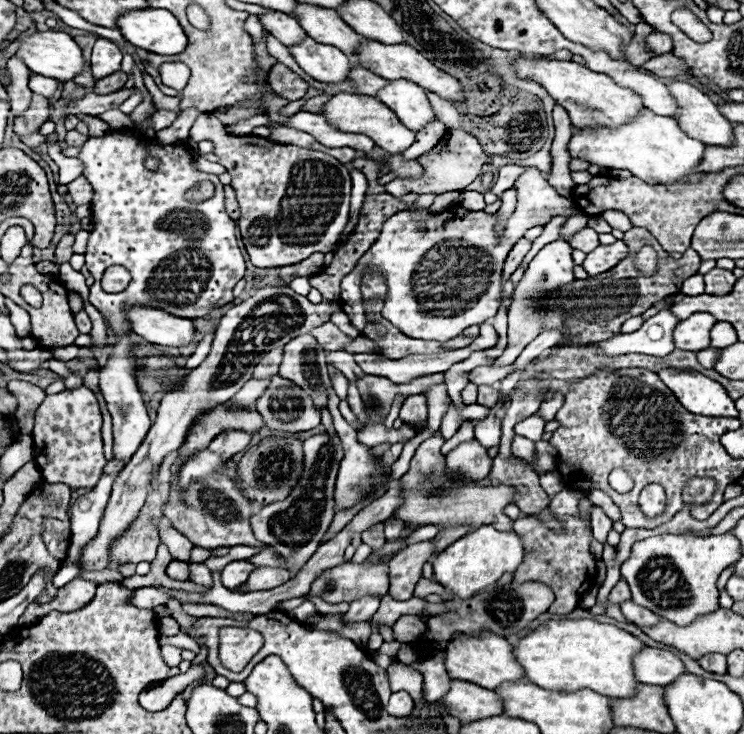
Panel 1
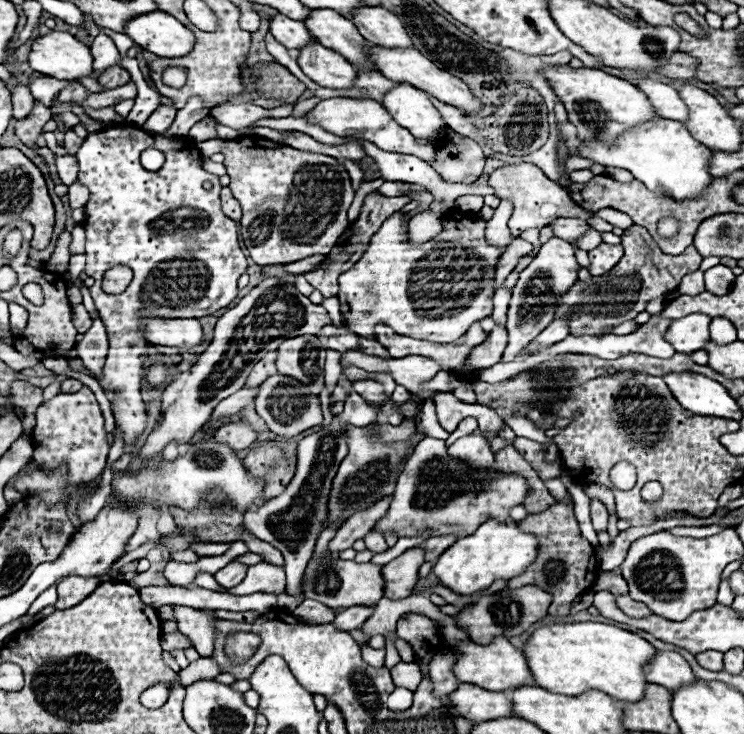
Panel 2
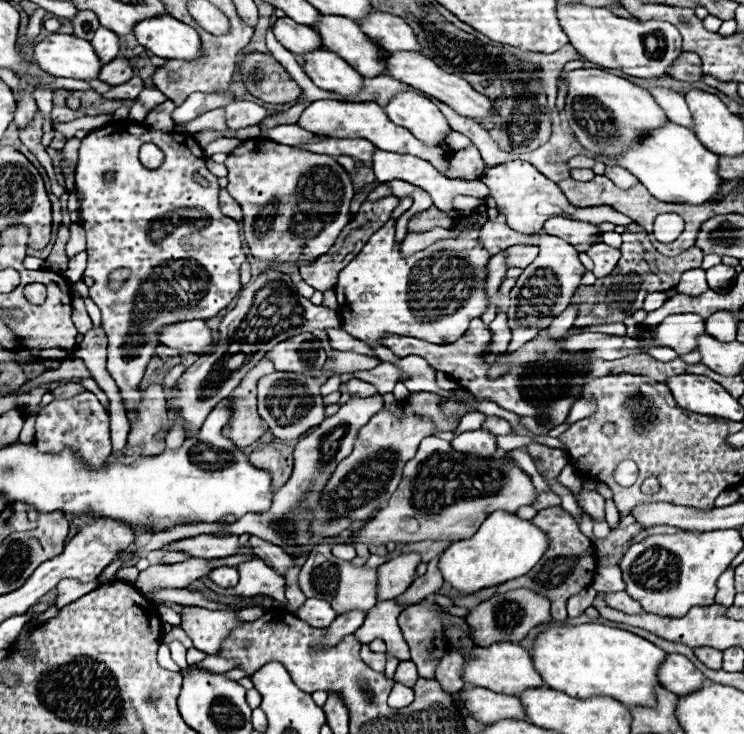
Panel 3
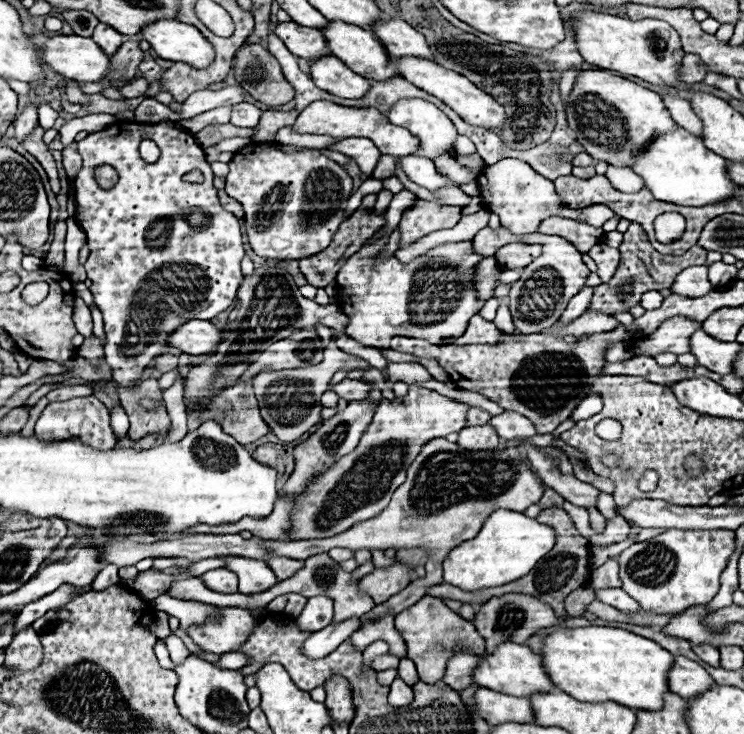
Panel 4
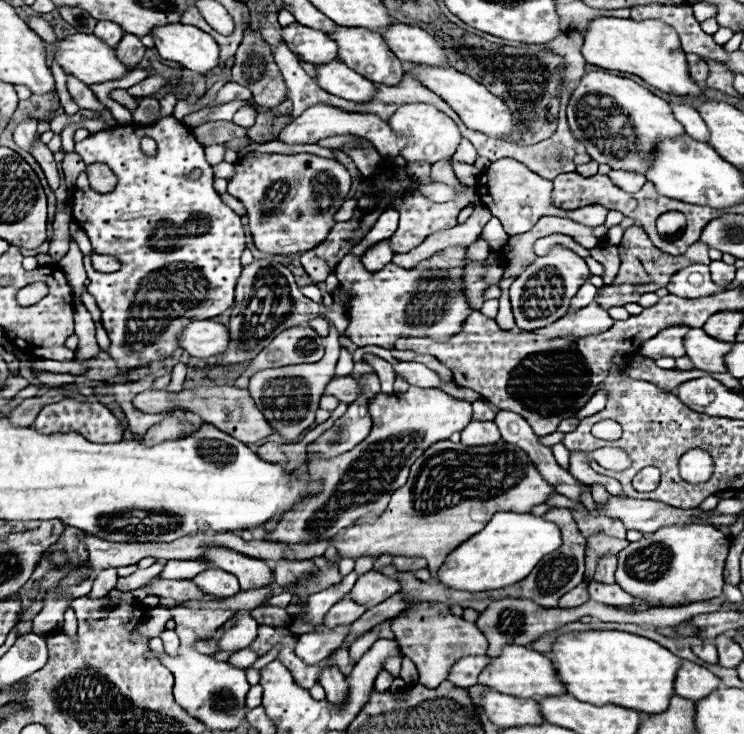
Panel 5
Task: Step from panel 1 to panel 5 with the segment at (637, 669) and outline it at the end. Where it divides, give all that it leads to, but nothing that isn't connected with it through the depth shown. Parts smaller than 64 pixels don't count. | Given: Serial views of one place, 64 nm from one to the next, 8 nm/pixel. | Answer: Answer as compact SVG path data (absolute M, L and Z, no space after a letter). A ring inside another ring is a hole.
M682 660L682 666L676 672L676 680L674 680L674 692L678 696L698 702L700 698L704 698L712 690L716 690L716 686L722 686L718 676L714 676L710 670L698 666L690 660Z

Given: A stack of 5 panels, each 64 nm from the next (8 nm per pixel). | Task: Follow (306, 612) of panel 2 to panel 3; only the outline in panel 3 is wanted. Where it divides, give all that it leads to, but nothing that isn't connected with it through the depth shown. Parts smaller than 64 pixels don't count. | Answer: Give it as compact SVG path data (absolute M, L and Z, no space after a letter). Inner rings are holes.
M306 600L296 612L294 612L296 618L300 618L302 622L314 626L314 628L326 628L334 618L336 618L336 612L322 600Z

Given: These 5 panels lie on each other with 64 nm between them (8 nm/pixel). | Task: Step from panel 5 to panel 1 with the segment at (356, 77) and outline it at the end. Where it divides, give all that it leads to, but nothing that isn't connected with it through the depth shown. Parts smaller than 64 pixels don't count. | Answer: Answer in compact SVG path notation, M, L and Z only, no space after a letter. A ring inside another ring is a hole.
M308 36L302 42L290 46L288 50L300 64L300 68L320 82L340 82L352 68L350 58L338 48L320 44Z

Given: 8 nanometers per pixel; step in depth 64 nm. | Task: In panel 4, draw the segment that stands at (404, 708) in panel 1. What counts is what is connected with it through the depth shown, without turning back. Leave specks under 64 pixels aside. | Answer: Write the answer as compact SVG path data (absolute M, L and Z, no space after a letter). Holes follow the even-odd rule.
M396 678L390 686L390 696L388 696L388 704L390 706L408 706L412 702L414 694L412 694L412 688L406 686L400 678Z

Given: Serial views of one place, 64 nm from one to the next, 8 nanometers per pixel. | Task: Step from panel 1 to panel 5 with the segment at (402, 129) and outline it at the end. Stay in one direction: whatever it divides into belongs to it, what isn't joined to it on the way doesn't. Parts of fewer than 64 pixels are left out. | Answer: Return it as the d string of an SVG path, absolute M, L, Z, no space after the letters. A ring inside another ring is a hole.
M316 104L316 106L310 106L304 114L300 114L298 118L292 120L292 124L288 124L278 140L280 142L286 142L286 144L312 144L312 142L318 142L322 138L328 138L328 136L342 136L342 134L354 134L354 136L360 136L360 138L368 138L376 150L382 154L382 156L390 156L390 158L396 158L400 154L400 150L406 146L406 138L402 138L400 134L396 134L388 122L384 122L382 118L378 118L376 114L366 114L366 112L346 112L346 110L340 110L340 108L334 108L334 106L328 106L328 104ZM452 158L446 160L452 168L454 168L454 174L458 178L458 182L466 184L466 186L474 186L476 184L476 178L480 174L480 170L476 166L470 166L470 164L462 164L462 162L454 162Z

